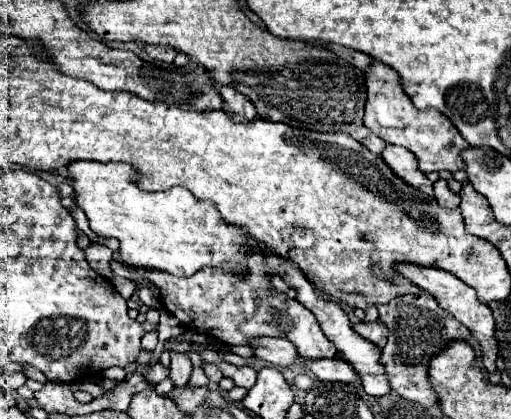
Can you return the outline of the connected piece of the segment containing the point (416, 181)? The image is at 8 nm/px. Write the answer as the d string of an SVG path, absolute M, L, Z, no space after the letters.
M388 145L388 149L384 149L384 161L392 167L392 171L408 181L408 185L422 189L424 193L428 193L430 197L434 195L434 183L424 175L424 171L418 169L418 161L412 153L408 153L408 149L402 149L398 145Z

